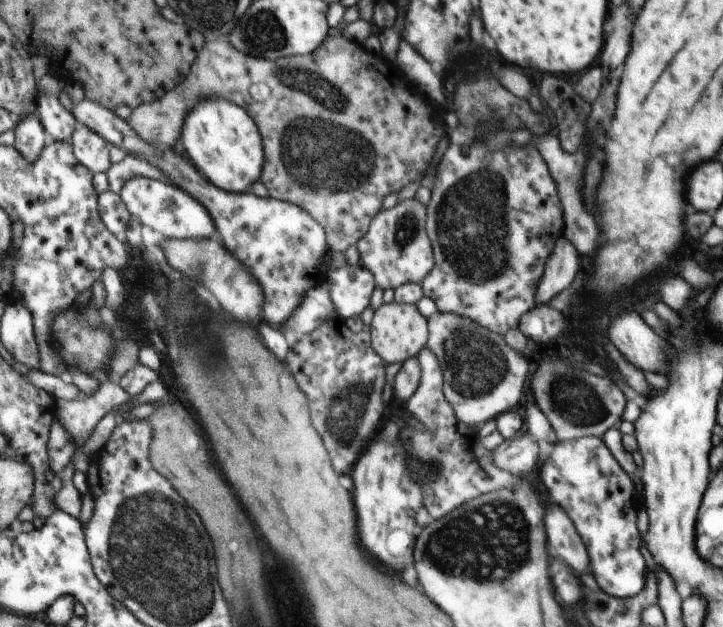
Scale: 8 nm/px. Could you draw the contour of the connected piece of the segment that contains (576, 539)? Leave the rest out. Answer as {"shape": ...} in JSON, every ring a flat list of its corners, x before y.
{"shape":[[545,494,545,497,548,516,544,516,544,528,546,528,548,544,556,550,556,556,568,562,576,572,580,572,580,575,592,574,586,546,574,523,548,494]]}

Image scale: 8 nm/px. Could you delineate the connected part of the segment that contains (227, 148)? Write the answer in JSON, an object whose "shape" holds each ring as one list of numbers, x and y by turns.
{"shape":[[223,98,200,100,184,120,182,144,194,166,226,192,250,191,264,168,264,146,254,119,241,106]]}

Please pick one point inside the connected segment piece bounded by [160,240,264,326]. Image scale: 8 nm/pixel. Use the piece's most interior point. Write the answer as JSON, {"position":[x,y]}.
{"position":[207,262]}

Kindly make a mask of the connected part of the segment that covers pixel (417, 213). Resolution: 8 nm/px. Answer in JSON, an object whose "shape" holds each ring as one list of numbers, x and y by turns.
{"shape":[[415,197,408,198,390,209,381,209,370,223,365,236,357,243,360,264,375,279,375,286,396,289,407,283,421,284,434,267,433,249,426,233,427,207]]}

